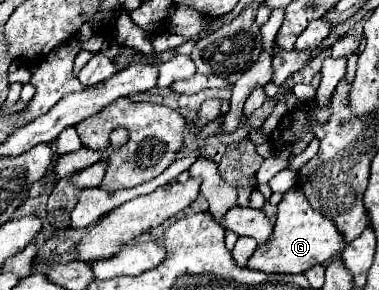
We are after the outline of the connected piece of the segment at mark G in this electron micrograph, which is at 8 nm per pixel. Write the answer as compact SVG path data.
M293 187L283 195L279 203L273 241L269 241L269 245L257 247L247 267L265 273L305 273L307 269L329 261L343 249L345 239L341 237L341 231L335 227L335 223L315 211L299 187Z

